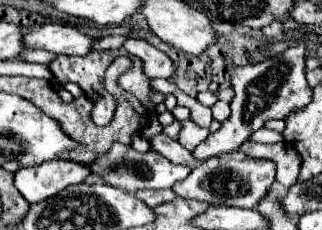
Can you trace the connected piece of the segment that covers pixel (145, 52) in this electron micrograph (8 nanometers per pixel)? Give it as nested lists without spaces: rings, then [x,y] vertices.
[[[129,38],[123,48],[133,54],[133,56],[139,56],[143,60],[143,66],[145,66],[145,74],[149,78],[171,78],[175,74],[175,64],[173,60],[163,54],[161,50],[157,50],[155,46],[151,46],[149,42],[145,40],[135,40],[135,38]]]

